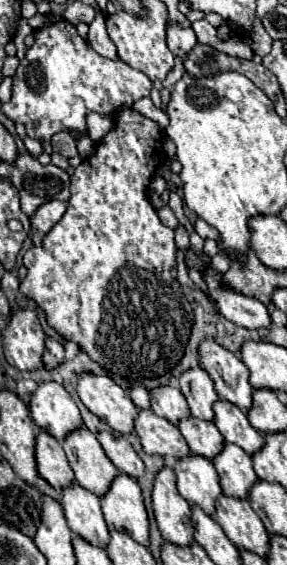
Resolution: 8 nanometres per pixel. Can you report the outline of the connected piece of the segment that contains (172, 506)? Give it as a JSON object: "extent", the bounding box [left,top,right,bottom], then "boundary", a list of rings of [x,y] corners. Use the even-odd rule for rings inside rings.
{"extent":[152,465,194,545],"boundary":[[[164,465],[154,479],[152,509],[164,541],[174,545],[190,545],[194,541],[190,503],[178,493],[174,471],[168,465]]]}

